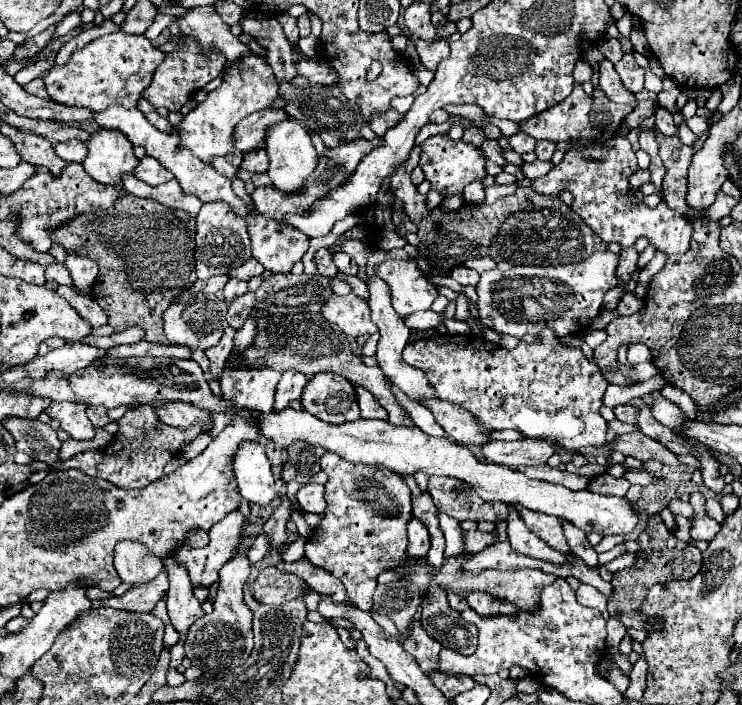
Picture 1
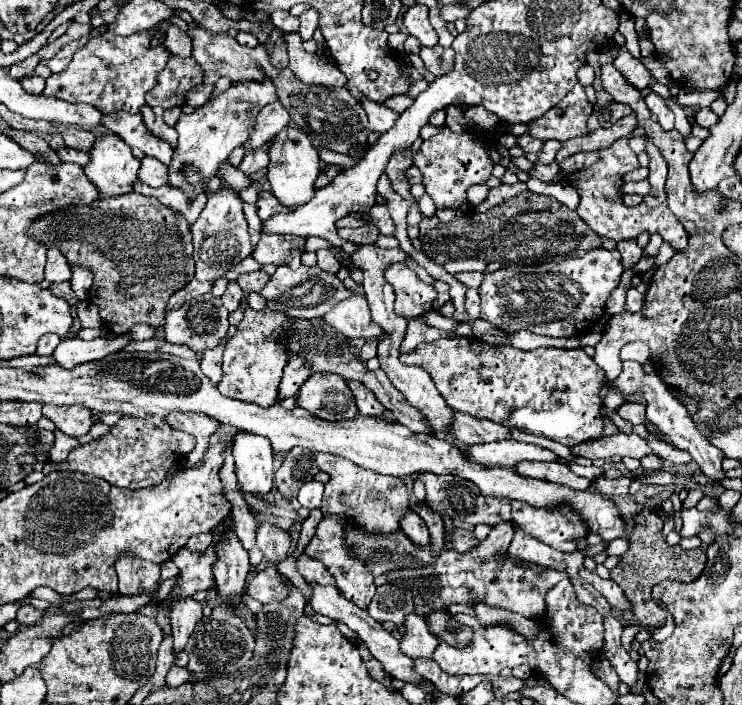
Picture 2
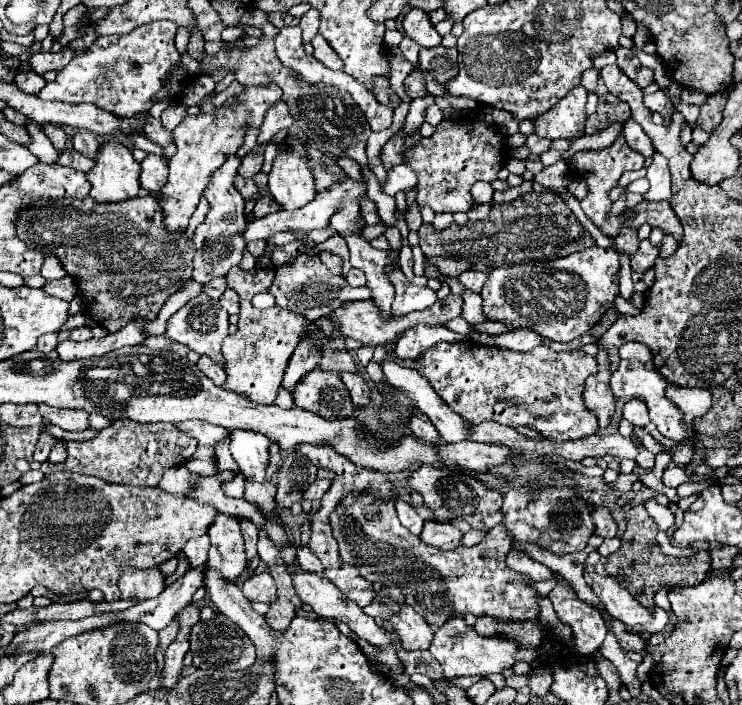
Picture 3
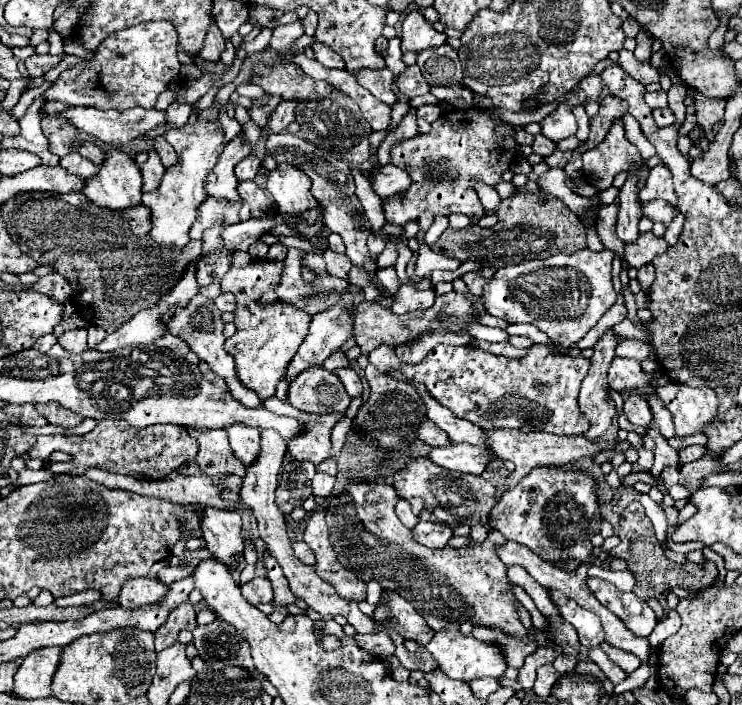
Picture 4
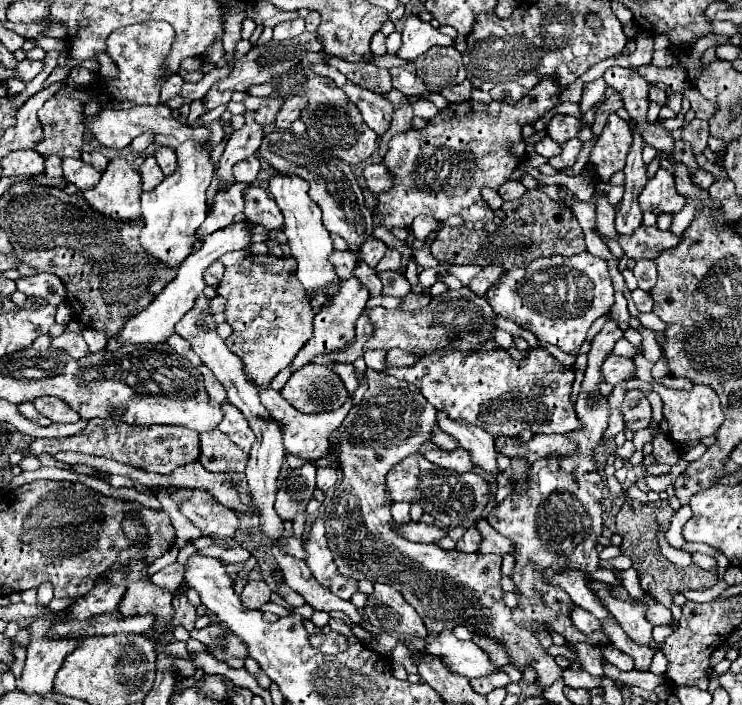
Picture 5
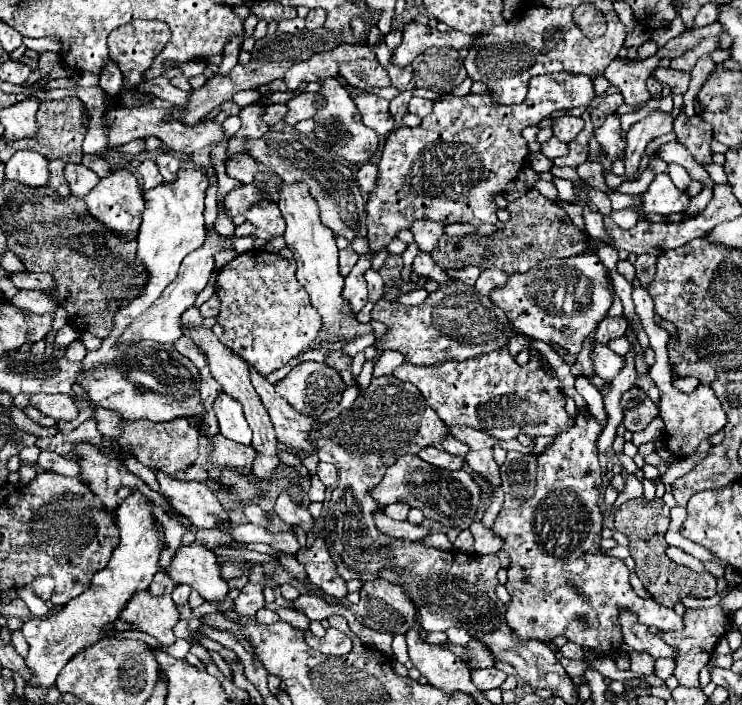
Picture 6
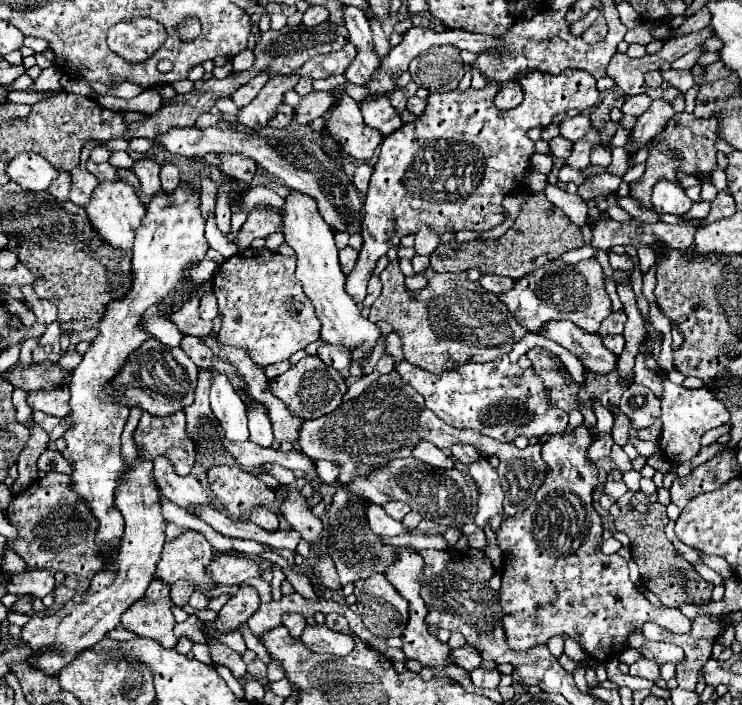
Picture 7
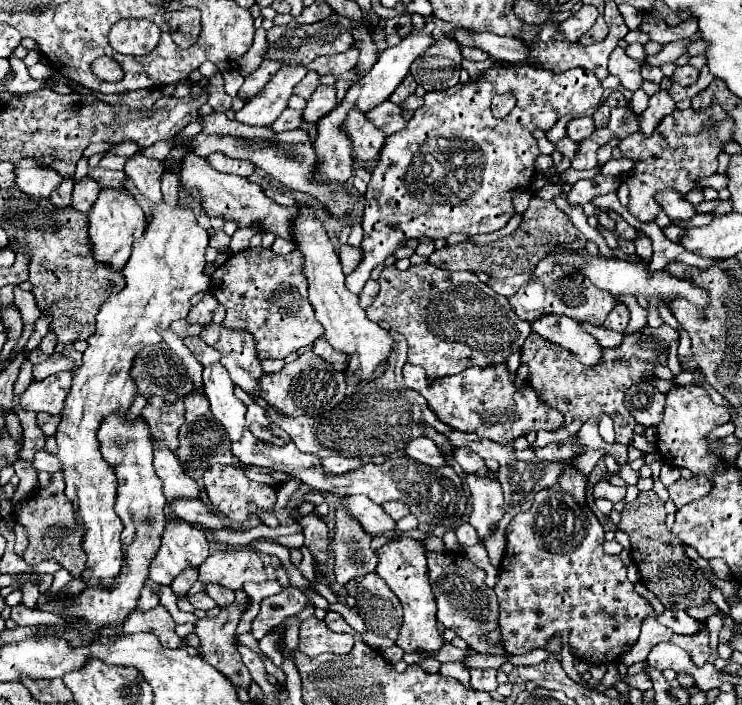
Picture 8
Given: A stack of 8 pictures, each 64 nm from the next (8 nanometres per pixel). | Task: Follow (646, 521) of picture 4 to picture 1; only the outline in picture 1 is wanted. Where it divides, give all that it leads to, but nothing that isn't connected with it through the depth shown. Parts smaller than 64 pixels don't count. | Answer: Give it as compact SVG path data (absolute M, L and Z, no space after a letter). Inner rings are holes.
M654 516L648 524L648 528L640 534L638 538L642 552L638 554L636 566L626 568L622 572L616 572L612 578L612 586L614 586L614 594L608 600L608 612L610 616L618 618L620 622L624 622L628 628L640 628L644 630L642 622L634 622L634 612L640 608L642 598L646 596L648 588L660 582L668 582L668 580L688 580L692 578L700 566L702 566L702 552L688 544L688 542L680 542L662 522L660 516Z

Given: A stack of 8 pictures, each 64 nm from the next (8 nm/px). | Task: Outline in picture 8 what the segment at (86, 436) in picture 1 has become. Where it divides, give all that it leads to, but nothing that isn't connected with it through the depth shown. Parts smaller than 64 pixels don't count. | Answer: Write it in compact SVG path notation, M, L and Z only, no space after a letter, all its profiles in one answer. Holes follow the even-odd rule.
M60 372L36 384L30 384L28 390L20 396L20 404L30 412L48 412L62 414L64 400L72 384L70 372Z

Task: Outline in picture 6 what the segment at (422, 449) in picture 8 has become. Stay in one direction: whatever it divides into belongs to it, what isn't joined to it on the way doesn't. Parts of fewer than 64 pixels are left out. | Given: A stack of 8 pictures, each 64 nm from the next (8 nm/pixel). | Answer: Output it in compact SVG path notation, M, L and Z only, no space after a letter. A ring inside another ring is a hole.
M426 446L424 450L418 452L418 456L420 456L422 460L426 460L428 464L438 466L438 468L446 468L446 470L460 470L460 468L464 468L464 464L466 464L462 456L448 454L446 450L436 448L436 446Z

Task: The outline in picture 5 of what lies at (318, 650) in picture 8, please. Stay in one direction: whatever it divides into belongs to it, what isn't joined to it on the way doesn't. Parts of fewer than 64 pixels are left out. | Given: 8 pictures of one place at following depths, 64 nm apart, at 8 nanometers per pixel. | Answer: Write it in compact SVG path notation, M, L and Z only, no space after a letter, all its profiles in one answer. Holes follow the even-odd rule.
M334 630L310 636L310 640L312 640L312 646L324 654L336 654L336 652L344 652L344 648L348 648L348 640L344 640L344 636L340 636Z

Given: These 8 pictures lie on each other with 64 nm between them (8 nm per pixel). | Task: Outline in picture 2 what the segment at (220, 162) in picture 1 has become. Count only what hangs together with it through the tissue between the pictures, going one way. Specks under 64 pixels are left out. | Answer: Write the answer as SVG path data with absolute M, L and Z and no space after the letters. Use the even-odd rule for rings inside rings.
M230 162L222 164L218 170L218 176L232 188L232 190L244 190L250 184L250 178L242 174L238 168L234 168Z

